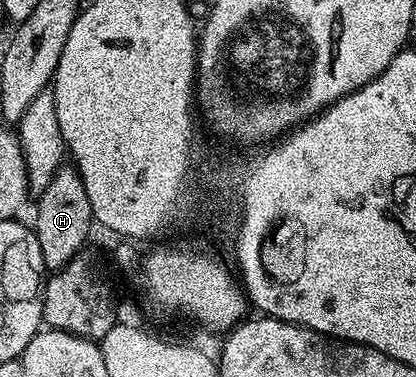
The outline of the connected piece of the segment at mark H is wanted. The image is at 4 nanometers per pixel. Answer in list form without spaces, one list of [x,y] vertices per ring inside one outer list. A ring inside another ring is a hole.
[[[69,164],[55,172],[51,184],[40,191],[38,198],[41,199],[37,202],[37,219],[31,222],[31,229],[39,240],[39,252],[46,271],[56,272],[84,251],[81,249],[89,238],[89,229],[95,226],[91,200],[81,179],[81,171]]]

